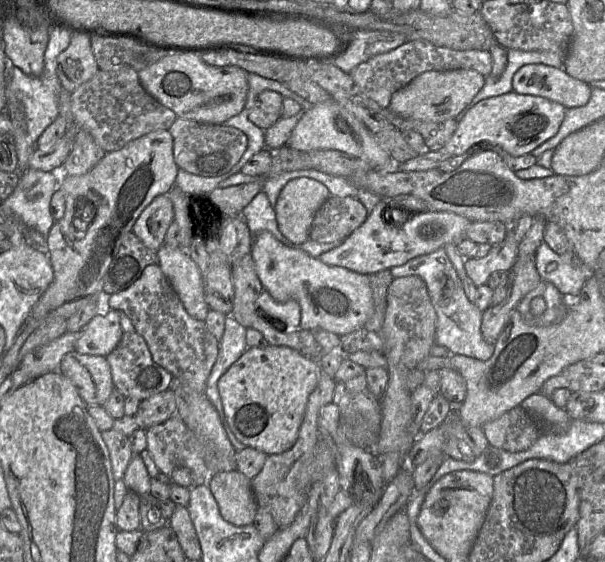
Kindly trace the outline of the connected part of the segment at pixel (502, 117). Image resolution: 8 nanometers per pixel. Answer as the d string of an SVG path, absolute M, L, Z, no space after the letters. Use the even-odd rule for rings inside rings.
M515 91L489 97L476 103L464 114L448 142L439 151L451 156L460 155L477 143L486 142L500 146L512 156L529 154L558 132L565 111L566 108L557 102Z

